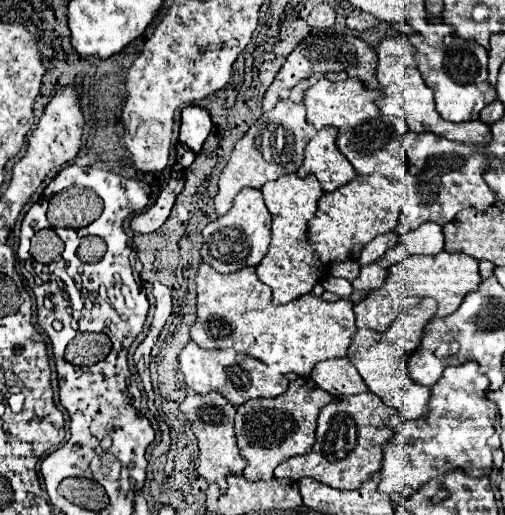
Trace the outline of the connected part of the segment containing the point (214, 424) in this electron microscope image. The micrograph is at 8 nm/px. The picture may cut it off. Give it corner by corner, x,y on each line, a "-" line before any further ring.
210,391
206,395
188,393
180,403
180,411
186,415
194,435
198,437
198,447
200,447
198,473
208,483
218,483
218,485
224,485
228,473
242,473
246,461
242,459
234,437
234,407
220,393

